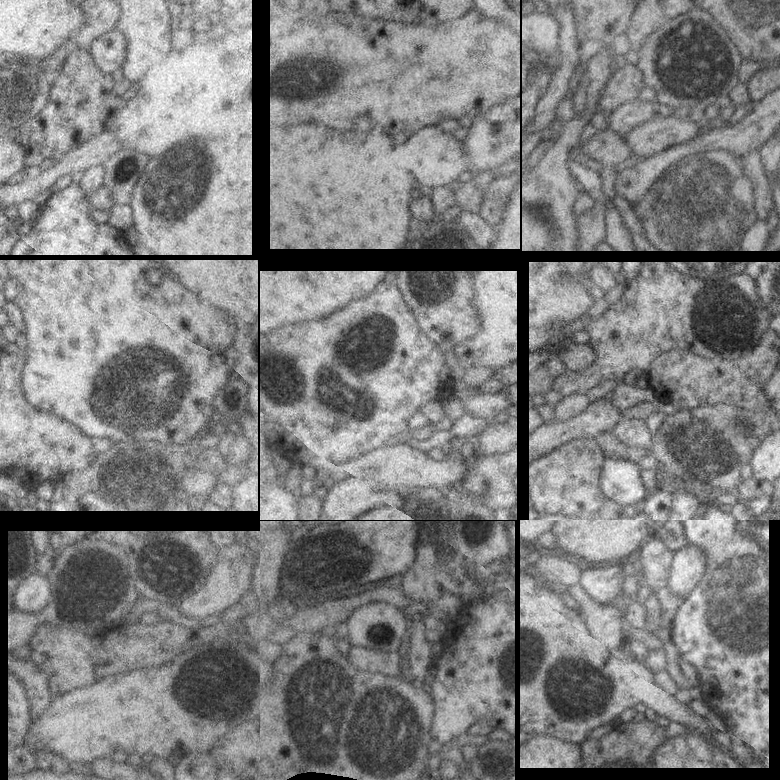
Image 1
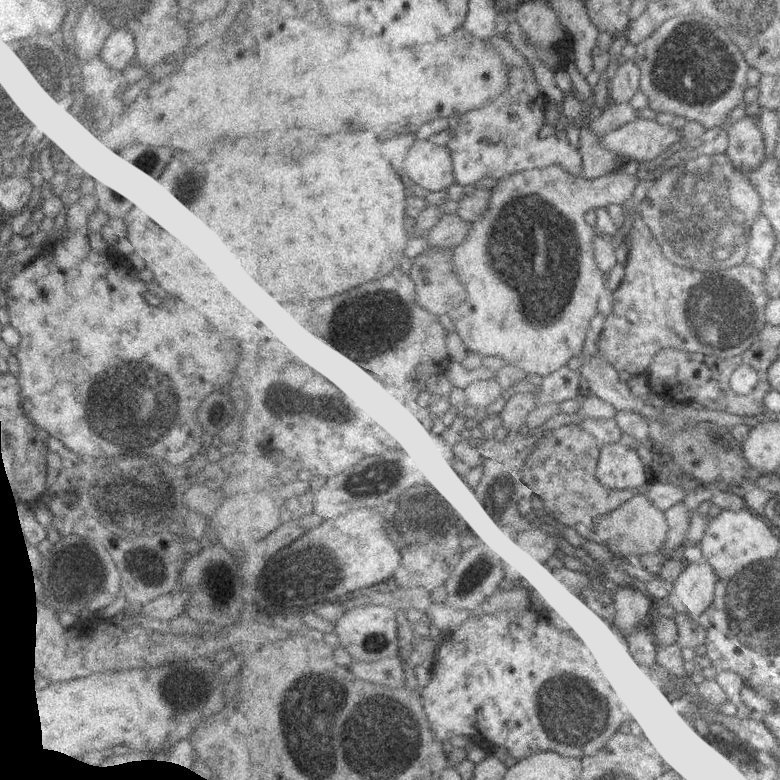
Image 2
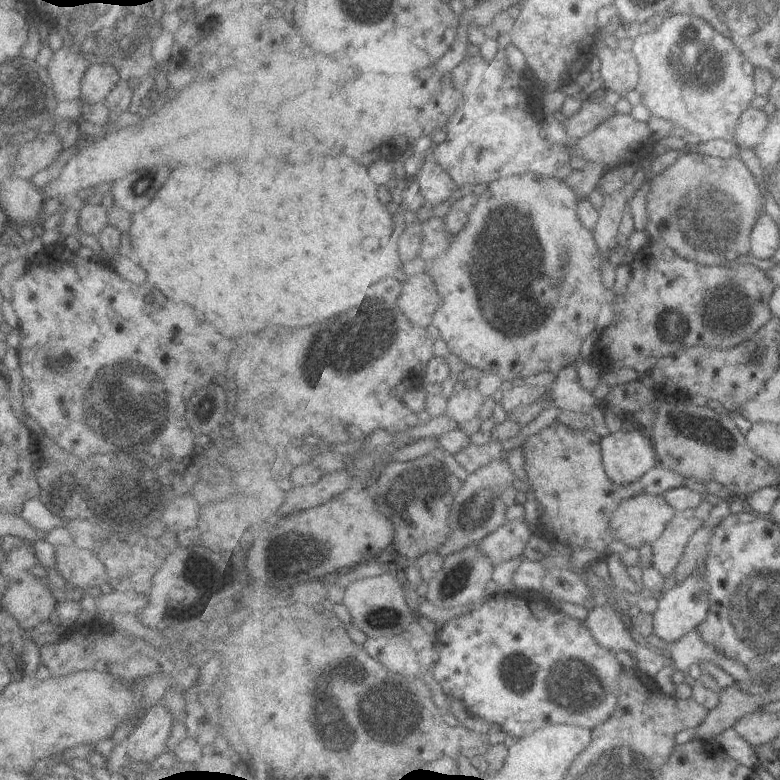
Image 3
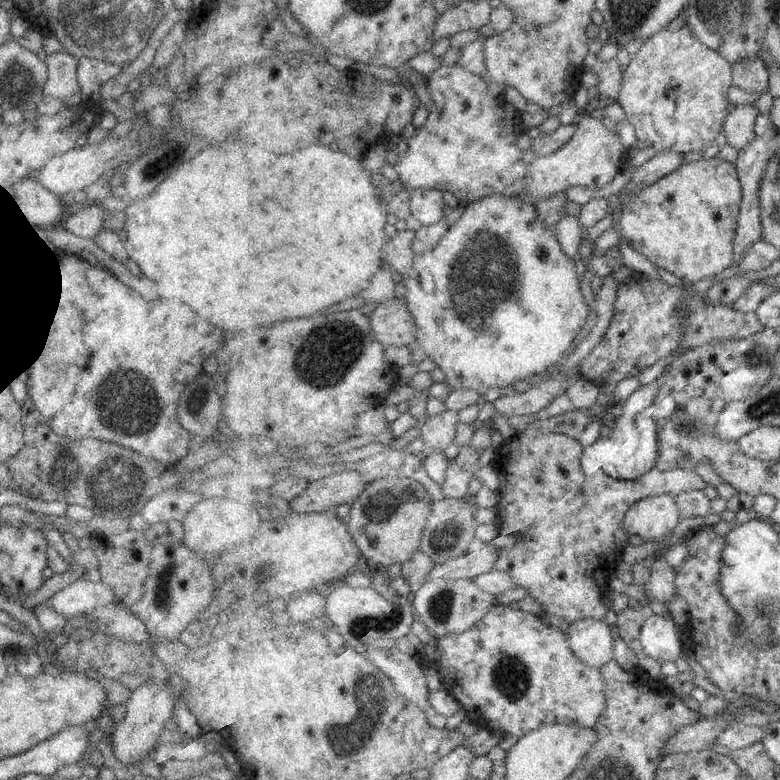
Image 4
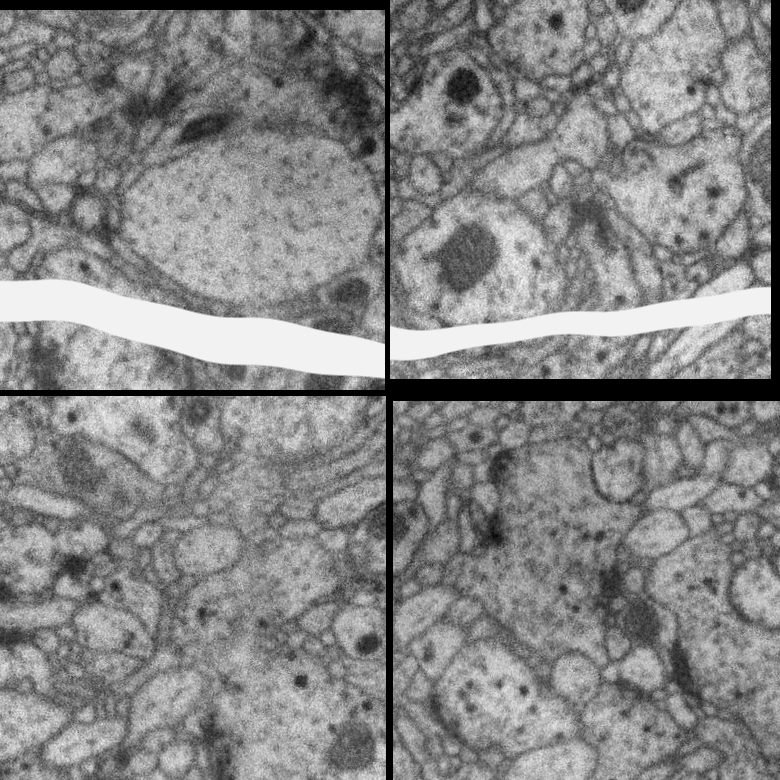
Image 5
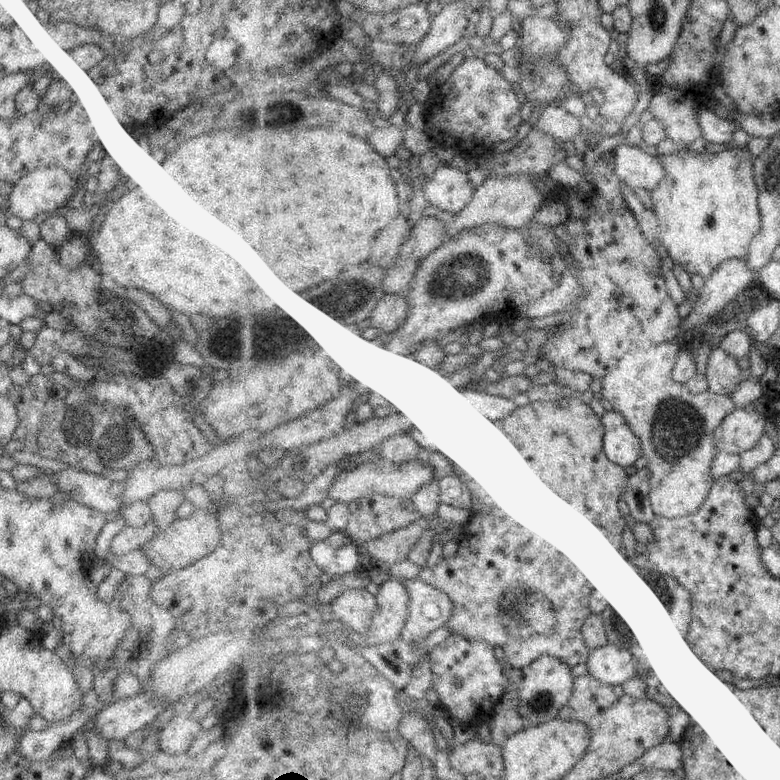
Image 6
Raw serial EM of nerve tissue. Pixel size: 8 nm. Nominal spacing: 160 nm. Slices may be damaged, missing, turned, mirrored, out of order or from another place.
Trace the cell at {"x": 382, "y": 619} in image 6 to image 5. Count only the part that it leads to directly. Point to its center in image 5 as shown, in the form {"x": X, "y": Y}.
{"x": 417, "y": 614}

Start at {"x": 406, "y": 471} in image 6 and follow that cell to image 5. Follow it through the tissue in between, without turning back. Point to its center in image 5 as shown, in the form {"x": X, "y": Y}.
{"x": 347, "y": 507}

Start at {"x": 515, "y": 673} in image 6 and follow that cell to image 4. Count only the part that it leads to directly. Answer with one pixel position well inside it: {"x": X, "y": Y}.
{"x": 593, "y": 641}

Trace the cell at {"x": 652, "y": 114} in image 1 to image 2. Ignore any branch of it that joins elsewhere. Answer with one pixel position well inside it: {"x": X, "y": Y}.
{"x": 614, "y": 116}

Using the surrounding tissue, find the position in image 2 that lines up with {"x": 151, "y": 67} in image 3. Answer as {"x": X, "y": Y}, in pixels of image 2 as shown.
{"x": 161, "y": 40}

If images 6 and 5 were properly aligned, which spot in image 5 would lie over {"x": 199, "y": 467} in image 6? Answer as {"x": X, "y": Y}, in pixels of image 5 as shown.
{"x": 203, "y": 486}

